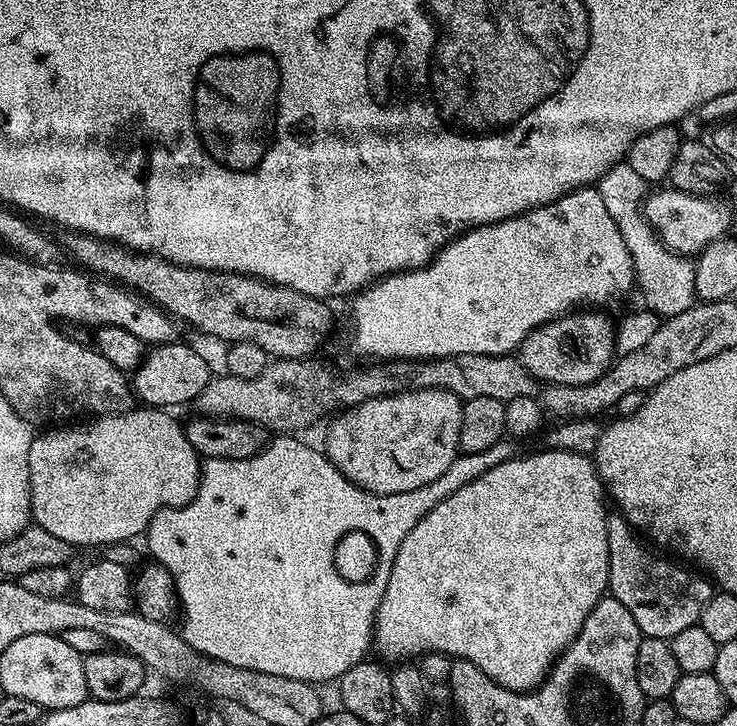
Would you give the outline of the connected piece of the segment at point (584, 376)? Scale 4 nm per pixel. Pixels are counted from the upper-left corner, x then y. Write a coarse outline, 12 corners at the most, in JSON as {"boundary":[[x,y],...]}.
{"boundary":[[576,310],[535,328],[520,365],[582,386],[613,363],[616,330]]}

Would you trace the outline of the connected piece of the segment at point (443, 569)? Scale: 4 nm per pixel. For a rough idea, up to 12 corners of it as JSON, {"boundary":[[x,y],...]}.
{"boundary":[[539,450],[402,538],[375,651],[531,692],[608,592],[592,456]]}

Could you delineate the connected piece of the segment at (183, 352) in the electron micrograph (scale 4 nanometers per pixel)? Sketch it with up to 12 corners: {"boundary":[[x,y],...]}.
{"boundary":[[157,344],[130,376],[145,405],[191,405],[214,379],[188,344]]}

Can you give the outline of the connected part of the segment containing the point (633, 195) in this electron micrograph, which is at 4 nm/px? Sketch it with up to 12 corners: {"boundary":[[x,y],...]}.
{"boundary":[[623,160],[598,181],[643,305],[660,318],[696,300],[695,263],[642,217],[646,181]]}

